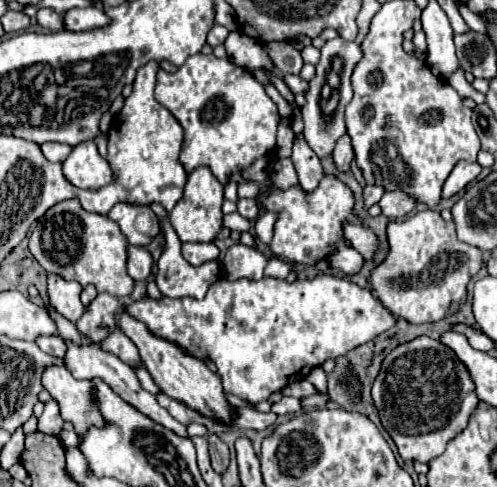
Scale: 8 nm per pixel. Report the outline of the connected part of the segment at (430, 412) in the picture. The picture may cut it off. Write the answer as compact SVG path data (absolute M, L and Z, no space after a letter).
M419 336L397 346L373 382L373 402L379 410L383 428L395 440L403 460L429 462L443 454L449 440L467 428L479 398L467 366L455 352L439 340Z

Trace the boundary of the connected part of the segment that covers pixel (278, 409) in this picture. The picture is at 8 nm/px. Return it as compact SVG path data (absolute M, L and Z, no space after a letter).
M283 396L277 404L273 404L275 414L293 414L293 412L299 412L299 410L301 410L301 400L299 398Z

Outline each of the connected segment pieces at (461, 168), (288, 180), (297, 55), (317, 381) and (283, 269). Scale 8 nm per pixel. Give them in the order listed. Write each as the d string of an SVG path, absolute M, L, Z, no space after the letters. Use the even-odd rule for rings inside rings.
M459 162L451 170L449 178L443 184L443 198L451 198L457 192L461 192L471 180L475 180L479 176L479 172L481 172L481 166L477 162L475 164L471 164L471 162Z
M279 158L275 164L271 180L277 188L283 188L283 190L287 190L287 186L295 186L297 184L297 172L293 168L293 162L289 158Z
M271 42L271 46L265 46L265 50L271 56L275 68L285 74L299 74L299 70L303 68L301 52L289 42Z
M315 368L311 374L309 374L309 382L319 390L319 392L325 392L327 388L327 374L323 368Z
M271 258L267 268L265 268L265 276L271 276L271 278L287 278L287 274L291 272L293 268L289 264L285 264L283 260L277 260L277 258Z

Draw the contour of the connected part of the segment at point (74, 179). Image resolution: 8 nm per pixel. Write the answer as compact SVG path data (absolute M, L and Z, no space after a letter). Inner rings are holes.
M91 140L73 148L63 162L63 174L73 186L87 190L101 190L111 182L111 166Z

